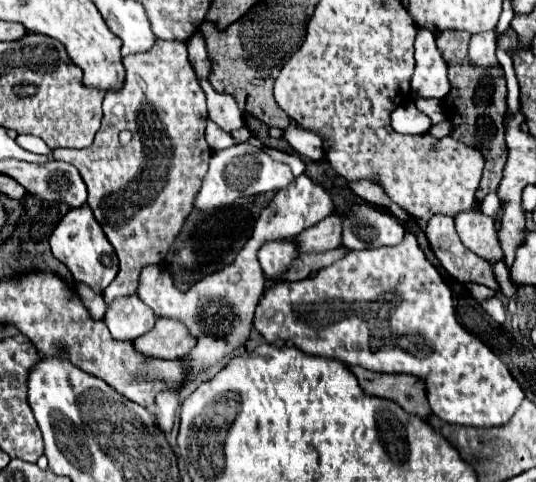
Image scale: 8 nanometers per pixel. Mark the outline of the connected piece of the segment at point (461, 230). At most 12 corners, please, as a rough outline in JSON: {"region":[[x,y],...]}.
{"region":[[475,211],[459,213],[463,245],[481,259],[503,259],[493,221]]}

